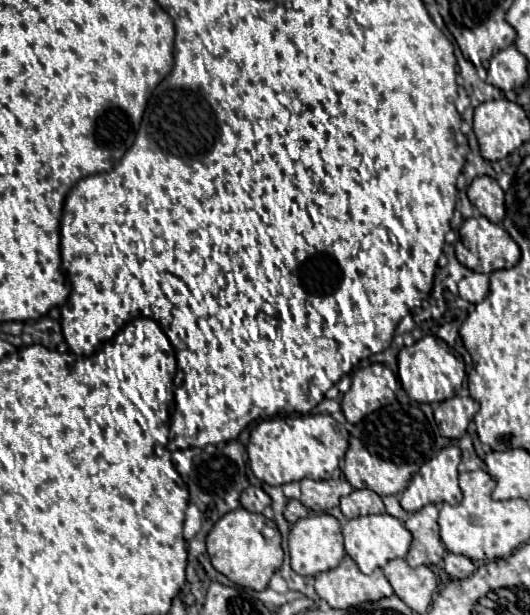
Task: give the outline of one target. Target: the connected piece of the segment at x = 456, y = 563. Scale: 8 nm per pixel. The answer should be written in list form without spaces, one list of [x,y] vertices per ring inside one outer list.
[[[447,554],[447,558],[445,558],[445,572],[451,578],[467,578],[473,570],[475,570],[475,566],[473,566],[473,562],[467,556]]]

